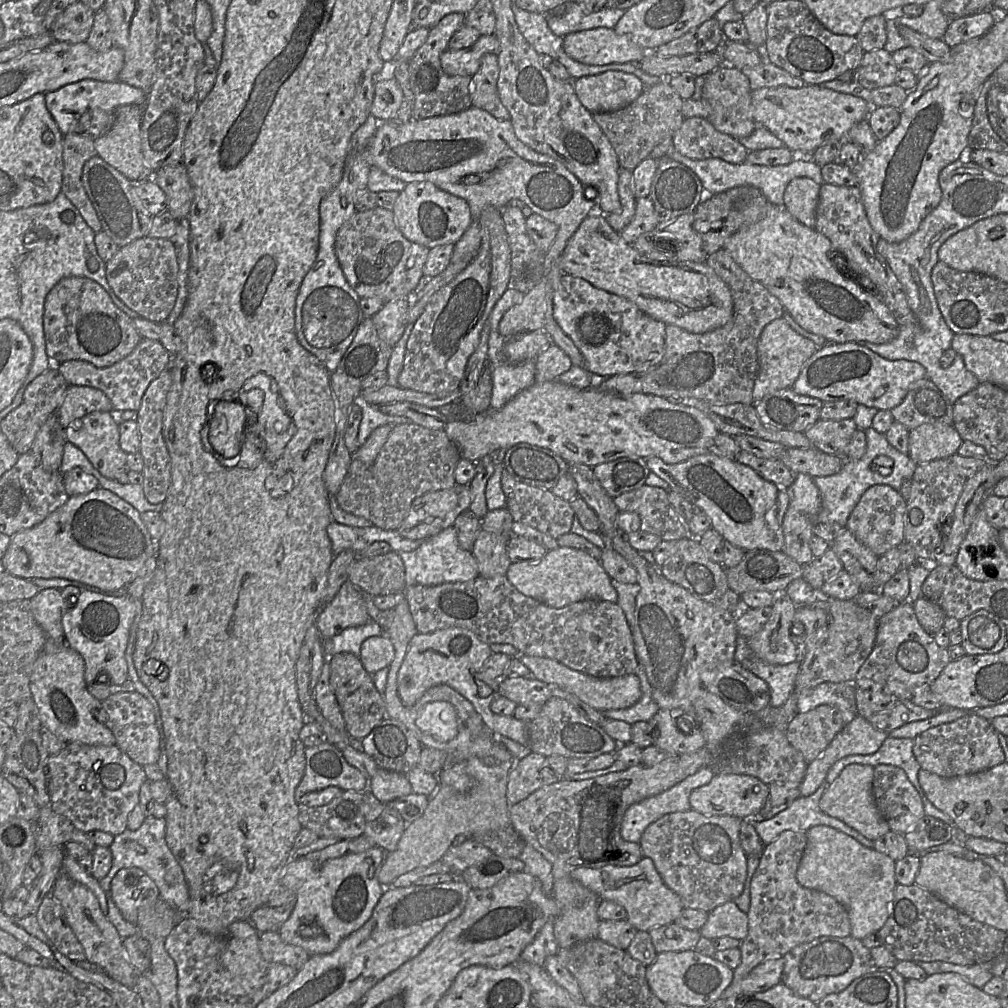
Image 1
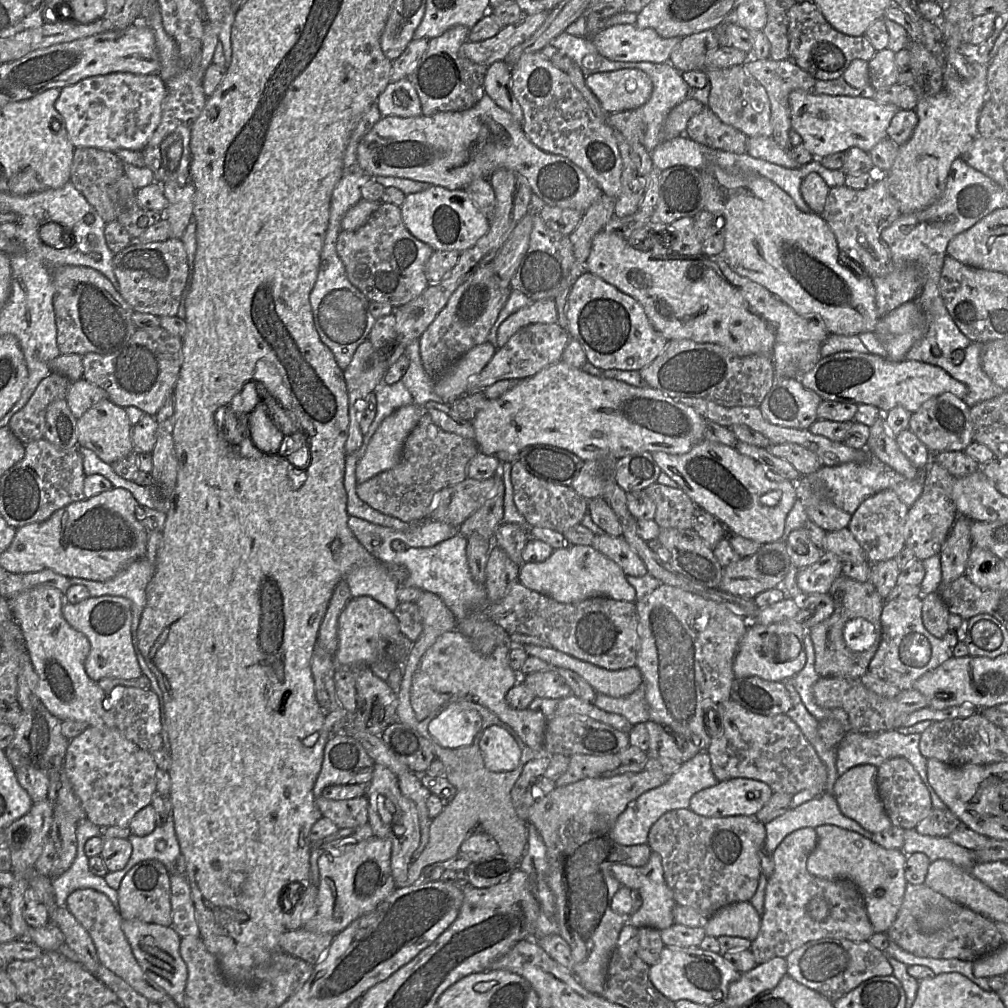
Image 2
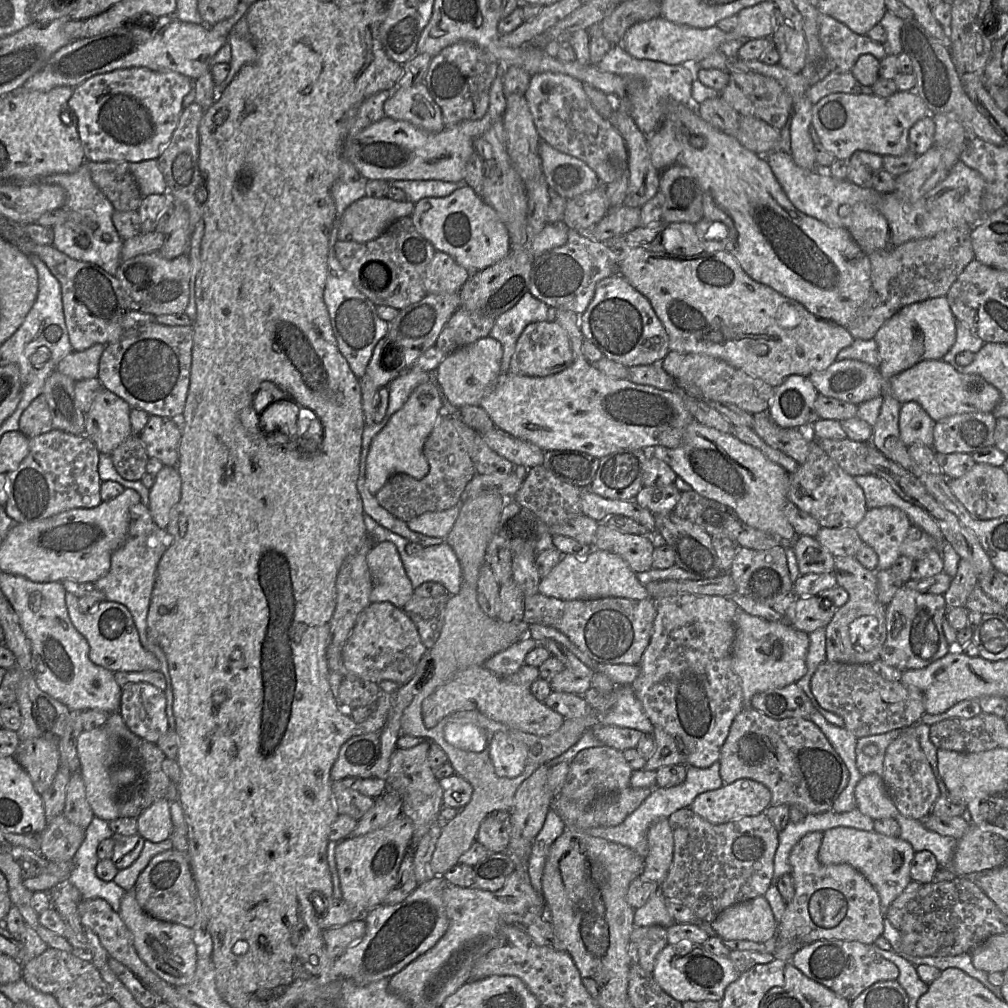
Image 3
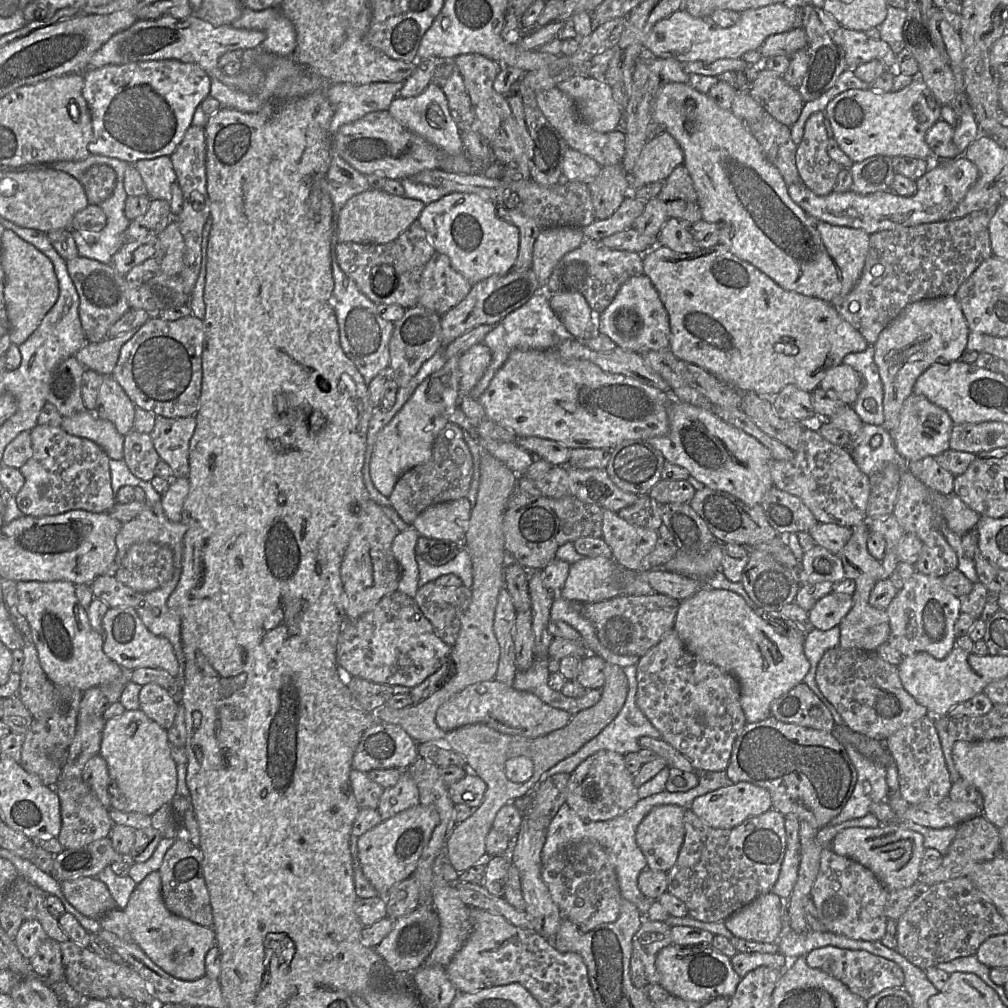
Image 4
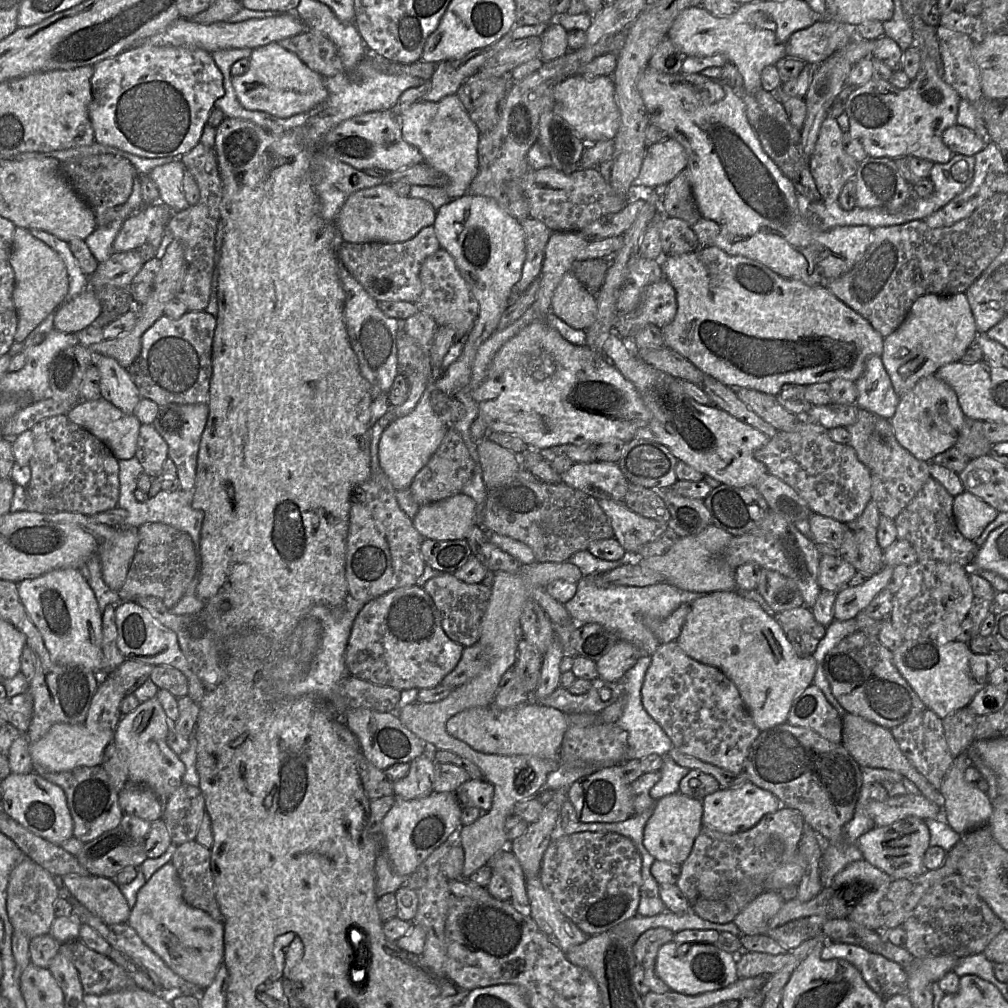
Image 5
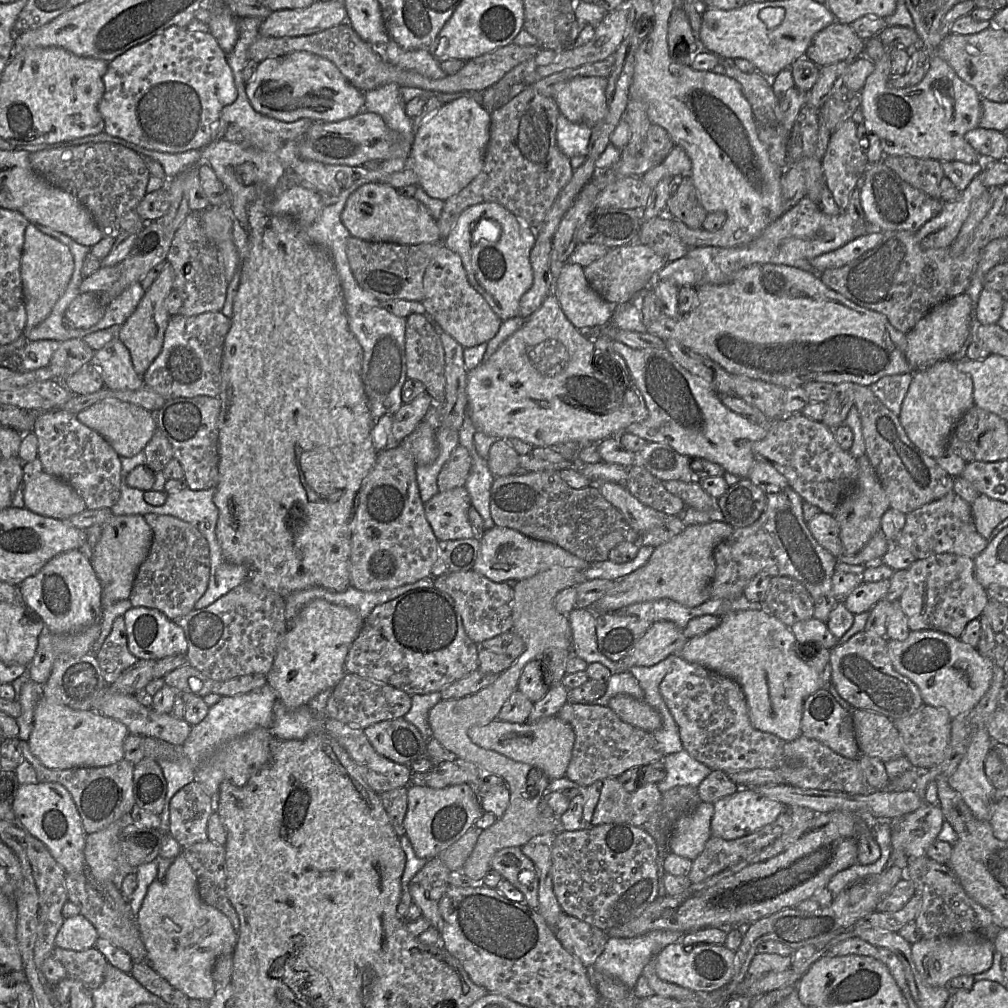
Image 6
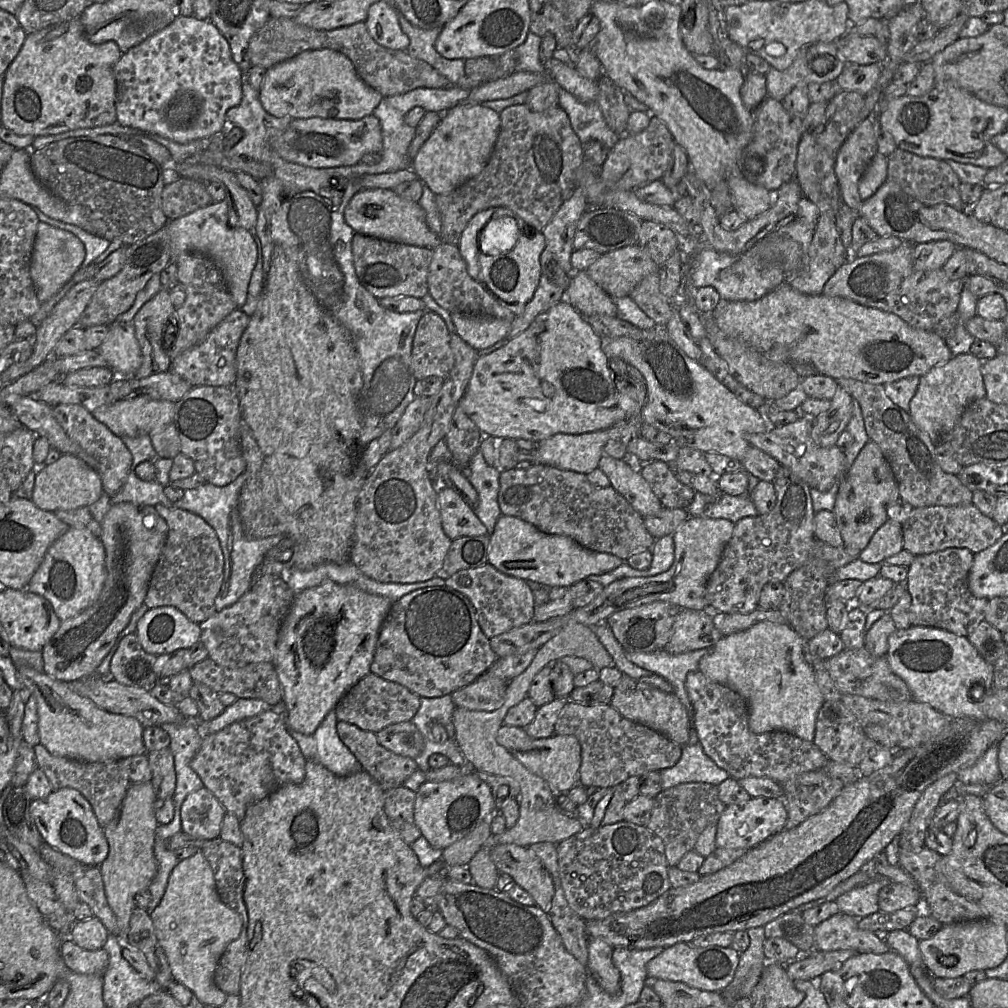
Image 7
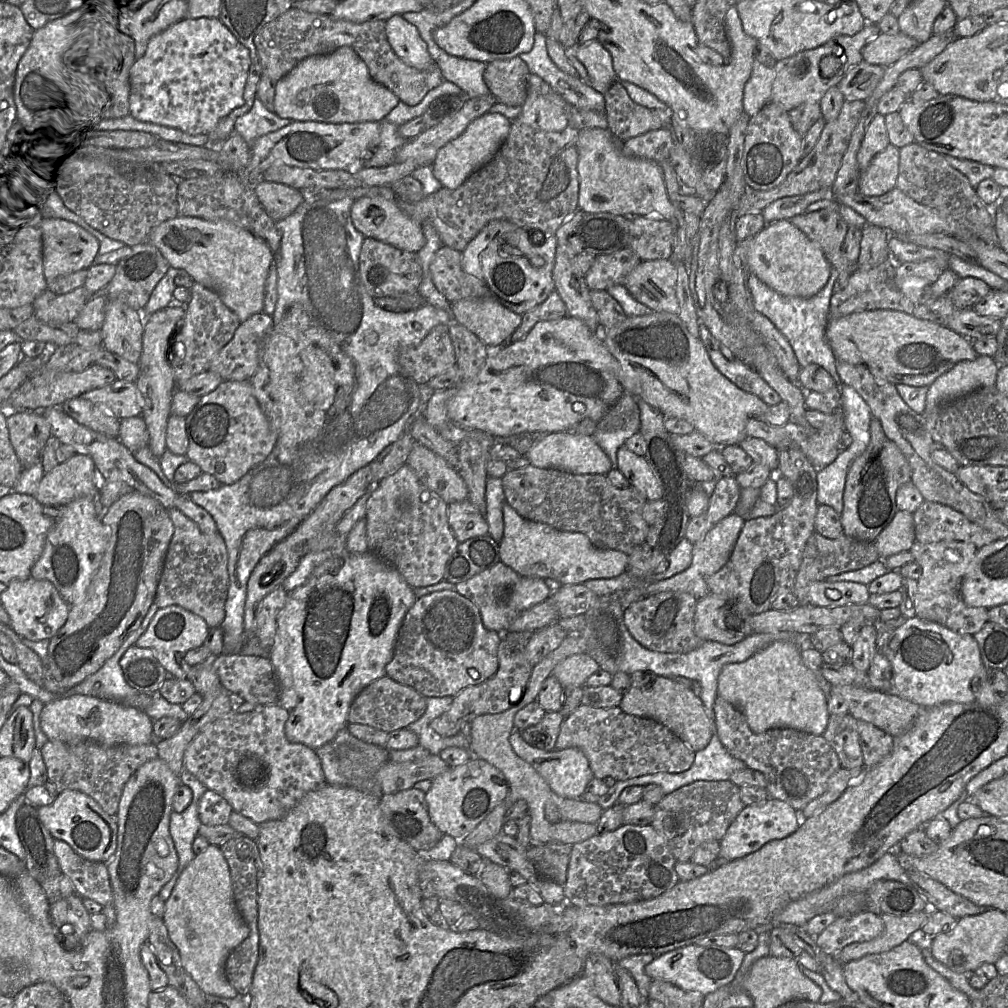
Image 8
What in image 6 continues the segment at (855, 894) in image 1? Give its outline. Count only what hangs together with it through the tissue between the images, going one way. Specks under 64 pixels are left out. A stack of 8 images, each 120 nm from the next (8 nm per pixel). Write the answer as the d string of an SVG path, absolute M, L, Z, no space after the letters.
M924 804L891 824L892 851L902 851L909 860L925 856L944 822L938 805Z

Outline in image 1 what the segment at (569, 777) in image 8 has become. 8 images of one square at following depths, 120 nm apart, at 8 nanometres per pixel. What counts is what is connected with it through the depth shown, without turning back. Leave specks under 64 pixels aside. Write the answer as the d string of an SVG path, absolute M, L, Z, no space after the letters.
M460 627L416 634L409 642L398 671L398 695L405 706L411 707L429 688L440 684L448 685L472 703L483 722L494 733L528 745L527 723L513 716L501 716L491 711L491 703L498 696L498 680L489 680L482 673L484 662L494 654L490 646L481 641L474 632Z

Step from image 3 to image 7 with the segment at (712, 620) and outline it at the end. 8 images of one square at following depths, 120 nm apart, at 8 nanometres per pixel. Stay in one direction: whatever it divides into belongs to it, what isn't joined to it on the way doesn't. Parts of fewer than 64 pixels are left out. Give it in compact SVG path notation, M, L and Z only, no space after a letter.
M700 670L688 673L685 688L693 706L692 729L697 741L705 754L734 779L767 777L781 786L781 783L794 780L801 773L821 770L829 762L813 741L785 731L753 733L748 726L745 699L730 688L710 680Z

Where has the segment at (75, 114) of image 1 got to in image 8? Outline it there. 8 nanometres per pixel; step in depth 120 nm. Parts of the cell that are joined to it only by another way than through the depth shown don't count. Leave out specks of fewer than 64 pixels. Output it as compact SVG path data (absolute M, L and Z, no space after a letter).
M185 18L162 33L153 37L145 46L137 59L131 61L126 70L126 113L143 122L154 123L179 129L190 135L206 134L213 131L218 123L234 109L244 104L244 88L251 64L250 51L243 46L219 18Z

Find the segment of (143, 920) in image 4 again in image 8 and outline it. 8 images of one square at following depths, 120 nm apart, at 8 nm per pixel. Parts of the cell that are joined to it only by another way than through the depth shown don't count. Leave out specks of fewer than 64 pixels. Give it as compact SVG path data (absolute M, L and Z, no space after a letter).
M209 845L188 863L164 906L162 920L169 937L179 950L184 968L201 990L206 995L223 998L234 998L239 995L226 978L225 962L230 952L248 937L249 927L236 908L229 866L219 846Z

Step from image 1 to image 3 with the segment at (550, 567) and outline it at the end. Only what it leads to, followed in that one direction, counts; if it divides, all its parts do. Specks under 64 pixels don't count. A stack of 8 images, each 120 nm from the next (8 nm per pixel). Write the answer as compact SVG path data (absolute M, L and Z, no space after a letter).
M597 548L586 554L563 554L560 562L542 577L539 593L562 600L607 597L643 600L649 597L646 586L638 580L637 574L620 556Z

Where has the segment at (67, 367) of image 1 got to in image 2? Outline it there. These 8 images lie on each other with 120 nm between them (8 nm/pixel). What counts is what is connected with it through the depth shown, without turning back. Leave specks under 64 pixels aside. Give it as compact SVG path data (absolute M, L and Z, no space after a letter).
M161 326L137 329L127 343L113 353L105 355L87 353L83 355L83 379L104 389L114 404L121 407L134 406L145 414L155 416L174 392L183 362L182 345L182 338L170 334Z

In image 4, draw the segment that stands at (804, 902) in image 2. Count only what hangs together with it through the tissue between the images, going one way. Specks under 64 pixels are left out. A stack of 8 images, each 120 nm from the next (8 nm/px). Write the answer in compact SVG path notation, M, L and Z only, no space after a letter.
M823 847L820 869L811 889L811 899L817 910L817 918L827 932L854 940L880 941L886 933L885 906L889 891L881 881L860 863L835 854Z

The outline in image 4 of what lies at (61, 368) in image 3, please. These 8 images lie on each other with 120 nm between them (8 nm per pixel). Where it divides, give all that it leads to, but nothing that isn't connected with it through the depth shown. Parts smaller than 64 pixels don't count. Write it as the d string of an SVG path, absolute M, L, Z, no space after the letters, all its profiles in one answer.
M131 329L100 342L88 342L74 356L86 369L94 370L101 375L111 375L121 347L136 330Z

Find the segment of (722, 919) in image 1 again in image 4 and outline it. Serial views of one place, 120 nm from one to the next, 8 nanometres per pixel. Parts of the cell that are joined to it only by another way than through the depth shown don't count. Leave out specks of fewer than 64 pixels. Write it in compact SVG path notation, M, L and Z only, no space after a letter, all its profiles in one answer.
M773 892L761 895L728 917L724 924L735 937L777 942L782 934L782 898Z

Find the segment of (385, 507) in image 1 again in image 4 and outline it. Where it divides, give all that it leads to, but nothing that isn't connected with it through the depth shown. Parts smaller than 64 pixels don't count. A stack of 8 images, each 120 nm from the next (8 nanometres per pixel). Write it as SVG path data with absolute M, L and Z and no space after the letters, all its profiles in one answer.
M448 422L434 441L432 458L402 474L388 499L400 518L411 525L415 518L430 506L466 497L472 477L473 457L463 430L457 424Z

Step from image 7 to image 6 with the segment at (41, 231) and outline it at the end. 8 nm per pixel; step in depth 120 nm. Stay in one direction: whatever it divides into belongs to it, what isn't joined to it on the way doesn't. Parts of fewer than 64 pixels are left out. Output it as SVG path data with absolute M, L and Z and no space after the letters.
M33 223L26 227L21 259L21 280L27 315L23 334L38 326L49 316L66 290L74 267L74 258L67 245L41 232Z

